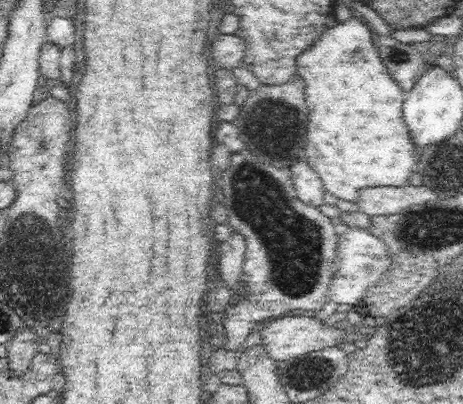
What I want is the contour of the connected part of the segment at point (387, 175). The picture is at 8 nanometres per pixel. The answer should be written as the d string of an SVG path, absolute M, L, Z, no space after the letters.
M351 18L326 29L326 33L322 33L318 41L297 58L298 75L306 83L306 105L310 113L304 158L319 175L325 191L338 199L357 203L360 188L402 187L408 184L411 174L416 171L414 163L418 163L422 157L402 121L402 105L406 93L400 93L400 87L382 64L370 27Z

